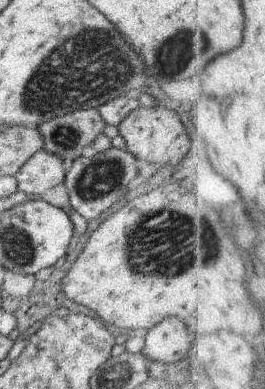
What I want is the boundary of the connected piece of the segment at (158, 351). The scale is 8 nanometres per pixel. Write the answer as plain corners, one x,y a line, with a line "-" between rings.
165,318
161,324
151,328
145,336
143,354
155,362
179,362
187,356
189,334
179,318

